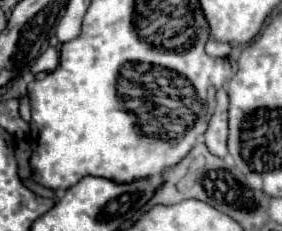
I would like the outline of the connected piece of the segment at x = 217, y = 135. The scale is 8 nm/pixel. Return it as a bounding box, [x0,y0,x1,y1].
[204,88,228,156]

